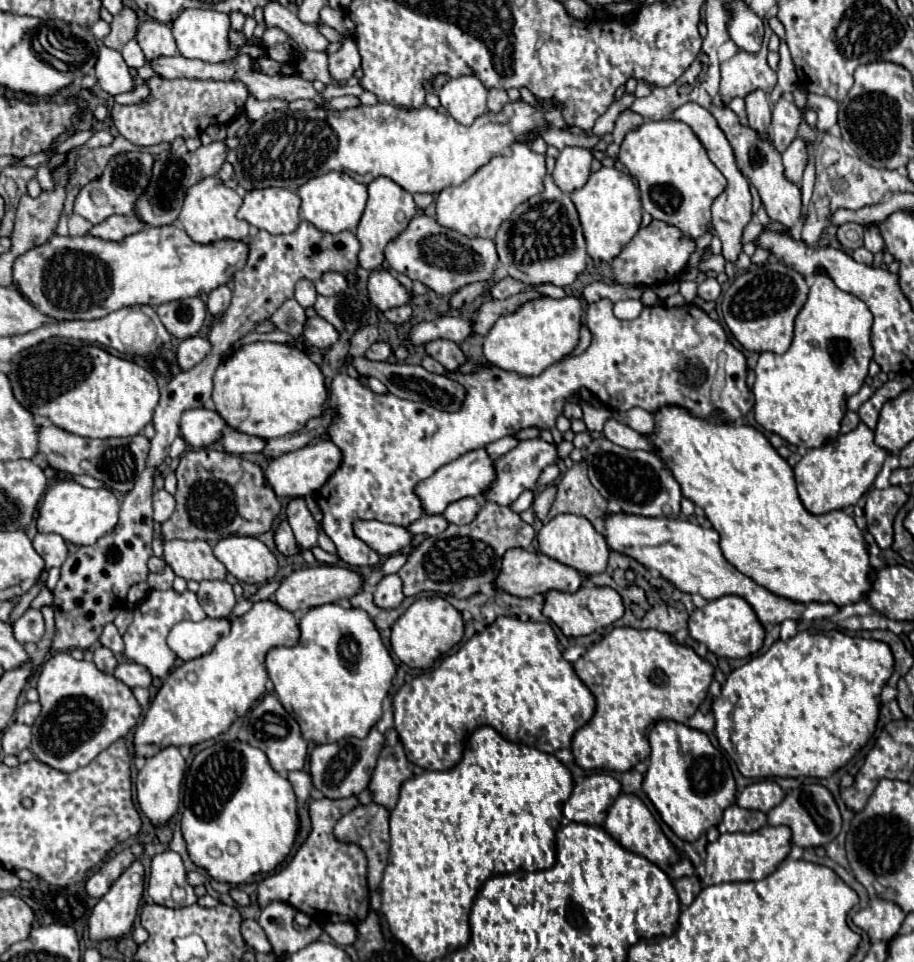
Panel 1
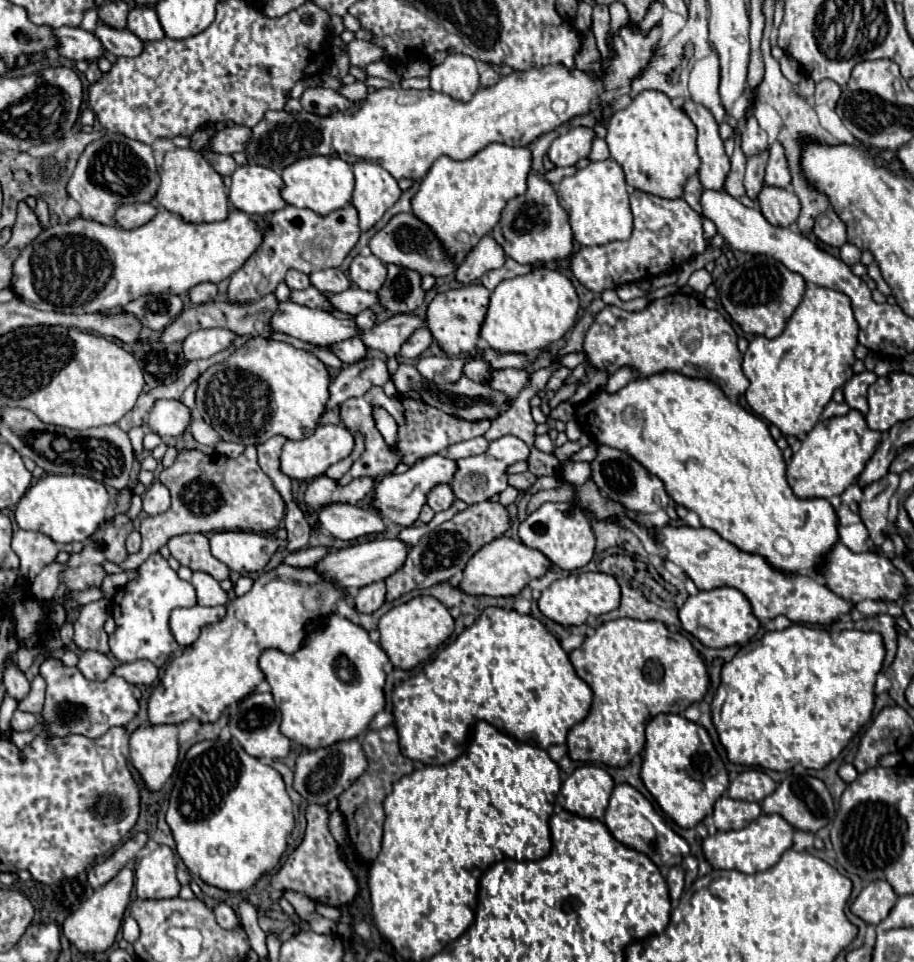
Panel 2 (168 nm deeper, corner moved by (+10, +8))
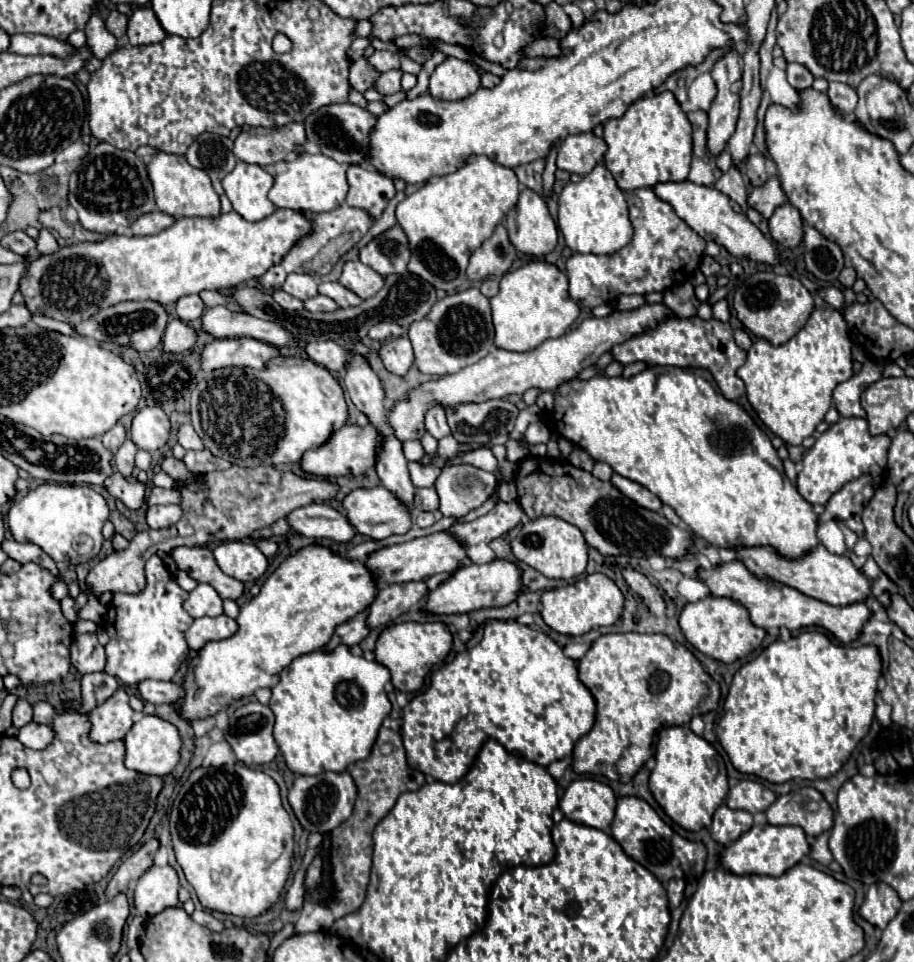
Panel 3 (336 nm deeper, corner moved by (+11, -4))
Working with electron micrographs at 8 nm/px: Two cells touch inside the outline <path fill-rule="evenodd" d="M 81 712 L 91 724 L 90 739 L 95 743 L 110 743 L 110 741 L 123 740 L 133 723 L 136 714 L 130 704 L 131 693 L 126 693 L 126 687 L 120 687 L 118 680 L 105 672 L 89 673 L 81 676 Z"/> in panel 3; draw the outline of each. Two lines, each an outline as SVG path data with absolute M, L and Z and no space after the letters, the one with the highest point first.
M105 672L89 673L81 676L81 712L85 715L96 706L103 705L120 688L118 680Z
M120 687L103 705L96 706L87 713L91 724L90 739L95 743L110 743L123 740L133 723L136 714L130 704L131 693L126 693L126 687Z

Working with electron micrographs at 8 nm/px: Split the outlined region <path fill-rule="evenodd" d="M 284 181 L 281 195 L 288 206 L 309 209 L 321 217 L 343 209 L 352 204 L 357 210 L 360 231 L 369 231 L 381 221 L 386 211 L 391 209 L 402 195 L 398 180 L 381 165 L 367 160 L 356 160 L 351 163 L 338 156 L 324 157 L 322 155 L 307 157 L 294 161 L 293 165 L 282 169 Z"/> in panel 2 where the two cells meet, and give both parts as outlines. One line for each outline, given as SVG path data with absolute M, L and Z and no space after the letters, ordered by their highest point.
M319 155L294 161L293 165L282 169L282 179L284 186L281 195L288 206L309 209L321 217L327 217L333 211L351 204L355 176L352 163L347 159Z
M353 161L352 169L355 185L351 204L357 210L360 231L366 232L399 201L402 189L387 169L373 161Z

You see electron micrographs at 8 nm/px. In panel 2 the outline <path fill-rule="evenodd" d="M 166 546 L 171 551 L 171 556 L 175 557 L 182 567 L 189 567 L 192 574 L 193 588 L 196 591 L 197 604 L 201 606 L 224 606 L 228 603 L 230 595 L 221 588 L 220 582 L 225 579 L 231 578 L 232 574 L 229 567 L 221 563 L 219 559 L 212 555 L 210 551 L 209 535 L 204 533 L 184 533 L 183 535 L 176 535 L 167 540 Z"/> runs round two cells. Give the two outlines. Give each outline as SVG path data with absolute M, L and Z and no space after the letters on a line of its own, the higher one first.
M198 532L176 535L167 540L166 546L182 567L209 573L220 582L232 577L229 567L212 555L209 535Z
M194 571L190 583L195 588L197 604L201 606L224 606L230 599L230 595L221 588L220 581L209 573Z

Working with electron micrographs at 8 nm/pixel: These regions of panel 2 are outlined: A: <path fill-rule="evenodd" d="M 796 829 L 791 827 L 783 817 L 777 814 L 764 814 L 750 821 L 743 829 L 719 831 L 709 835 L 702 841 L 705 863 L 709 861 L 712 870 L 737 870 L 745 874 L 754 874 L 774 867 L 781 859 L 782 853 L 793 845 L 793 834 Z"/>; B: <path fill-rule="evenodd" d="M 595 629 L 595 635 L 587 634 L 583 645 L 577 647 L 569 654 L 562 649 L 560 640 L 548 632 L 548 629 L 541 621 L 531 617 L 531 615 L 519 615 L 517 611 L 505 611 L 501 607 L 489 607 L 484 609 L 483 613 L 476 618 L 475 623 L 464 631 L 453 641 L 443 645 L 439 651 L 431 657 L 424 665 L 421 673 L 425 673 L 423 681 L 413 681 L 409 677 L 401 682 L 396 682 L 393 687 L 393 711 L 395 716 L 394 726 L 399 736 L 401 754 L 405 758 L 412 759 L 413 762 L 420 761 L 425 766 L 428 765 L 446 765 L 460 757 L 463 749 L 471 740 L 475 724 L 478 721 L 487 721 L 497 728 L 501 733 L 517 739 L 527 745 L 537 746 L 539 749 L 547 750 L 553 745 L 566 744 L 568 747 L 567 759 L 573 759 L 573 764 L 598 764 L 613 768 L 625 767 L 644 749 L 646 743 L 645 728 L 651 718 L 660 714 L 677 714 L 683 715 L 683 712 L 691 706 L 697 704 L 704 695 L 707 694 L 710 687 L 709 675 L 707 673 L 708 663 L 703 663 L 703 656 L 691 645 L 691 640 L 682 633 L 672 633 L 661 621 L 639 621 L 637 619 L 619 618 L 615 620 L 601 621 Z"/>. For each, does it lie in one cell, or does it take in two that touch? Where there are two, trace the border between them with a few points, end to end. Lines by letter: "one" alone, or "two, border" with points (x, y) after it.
A: one
B: two, border (568, 654), (574, 672), (591, 689), (592, 694), (588, 712), (566, 734), (566, 743)

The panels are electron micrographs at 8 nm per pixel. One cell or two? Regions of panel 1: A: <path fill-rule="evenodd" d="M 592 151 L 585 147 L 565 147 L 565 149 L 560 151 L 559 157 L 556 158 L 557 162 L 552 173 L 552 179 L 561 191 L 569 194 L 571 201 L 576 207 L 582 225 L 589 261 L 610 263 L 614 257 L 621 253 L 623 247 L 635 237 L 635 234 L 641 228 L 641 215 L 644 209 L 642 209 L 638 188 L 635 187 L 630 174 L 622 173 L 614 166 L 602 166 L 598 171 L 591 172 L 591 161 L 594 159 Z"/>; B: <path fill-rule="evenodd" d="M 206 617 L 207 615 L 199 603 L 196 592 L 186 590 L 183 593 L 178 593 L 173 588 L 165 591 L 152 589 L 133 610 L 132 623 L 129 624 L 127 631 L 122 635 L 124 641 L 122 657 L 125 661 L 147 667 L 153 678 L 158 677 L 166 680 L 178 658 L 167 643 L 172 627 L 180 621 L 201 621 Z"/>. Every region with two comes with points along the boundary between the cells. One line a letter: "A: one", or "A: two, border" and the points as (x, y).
A: two, border (592, 172), (581, 186), (575, 188), (569, 194)
B: one

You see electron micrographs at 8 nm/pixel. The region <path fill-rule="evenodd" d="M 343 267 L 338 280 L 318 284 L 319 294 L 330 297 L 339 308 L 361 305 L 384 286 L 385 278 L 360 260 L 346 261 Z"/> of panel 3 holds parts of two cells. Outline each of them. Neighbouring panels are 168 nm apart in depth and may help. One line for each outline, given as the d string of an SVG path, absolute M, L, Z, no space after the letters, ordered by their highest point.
M360 260L346 261L338 281L360 299L374 297L384 286L385 278Z
M338 280L335 282L319 282L318 291L319 294L326 295L334 300L339 308L353 307L363 303L363 299L360 299L356 293L347 287L343 287Z

